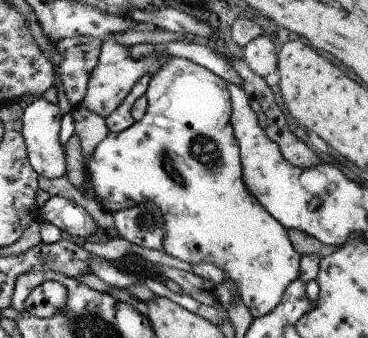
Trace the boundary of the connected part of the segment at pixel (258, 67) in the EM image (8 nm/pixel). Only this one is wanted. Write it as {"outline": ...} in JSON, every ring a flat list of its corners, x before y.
{"outline":[[265,32,247,42,243,47,242,60,260,77,276,70,275,46,271,39,265,36]]}

